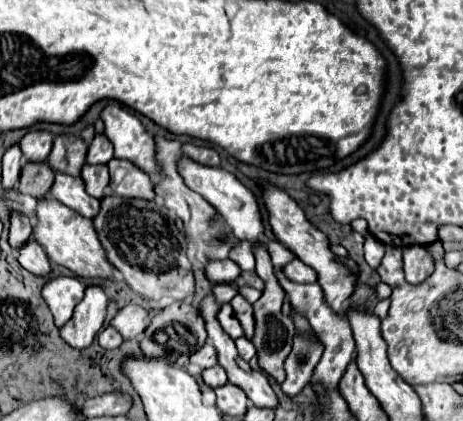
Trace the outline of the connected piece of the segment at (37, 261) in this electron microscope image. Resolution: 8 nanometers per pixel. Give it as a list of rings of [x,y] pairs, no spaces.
[[[31,237],[21,249],[19,249],[19,263],[33,275],[47,275],[51,273],[51,263],[41,249],[41,245]]]

